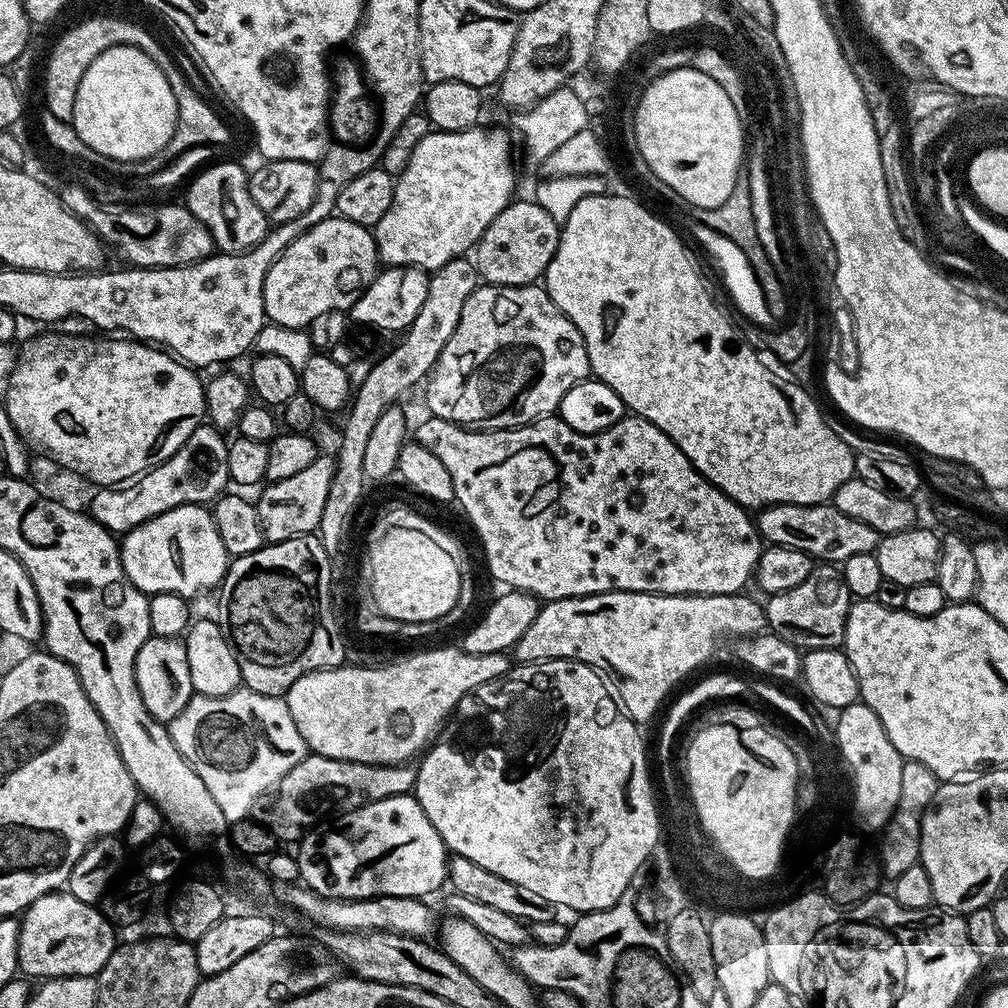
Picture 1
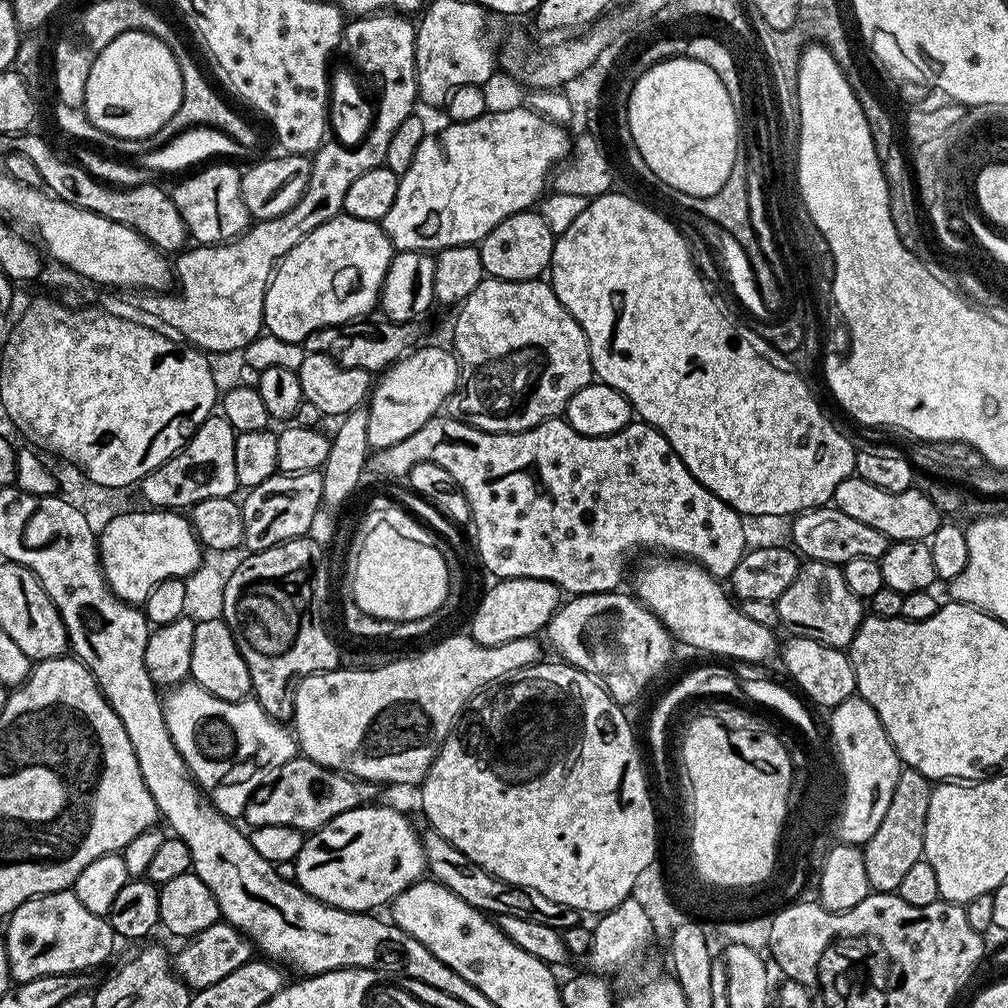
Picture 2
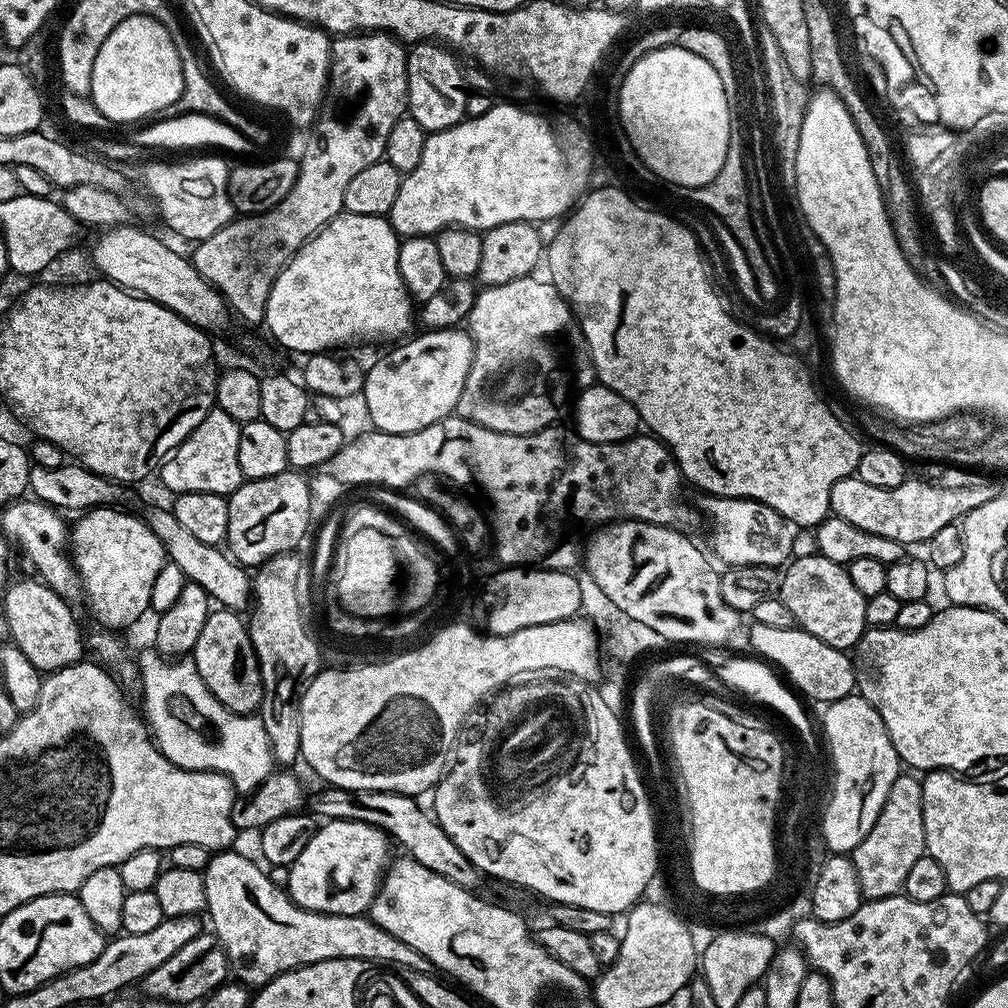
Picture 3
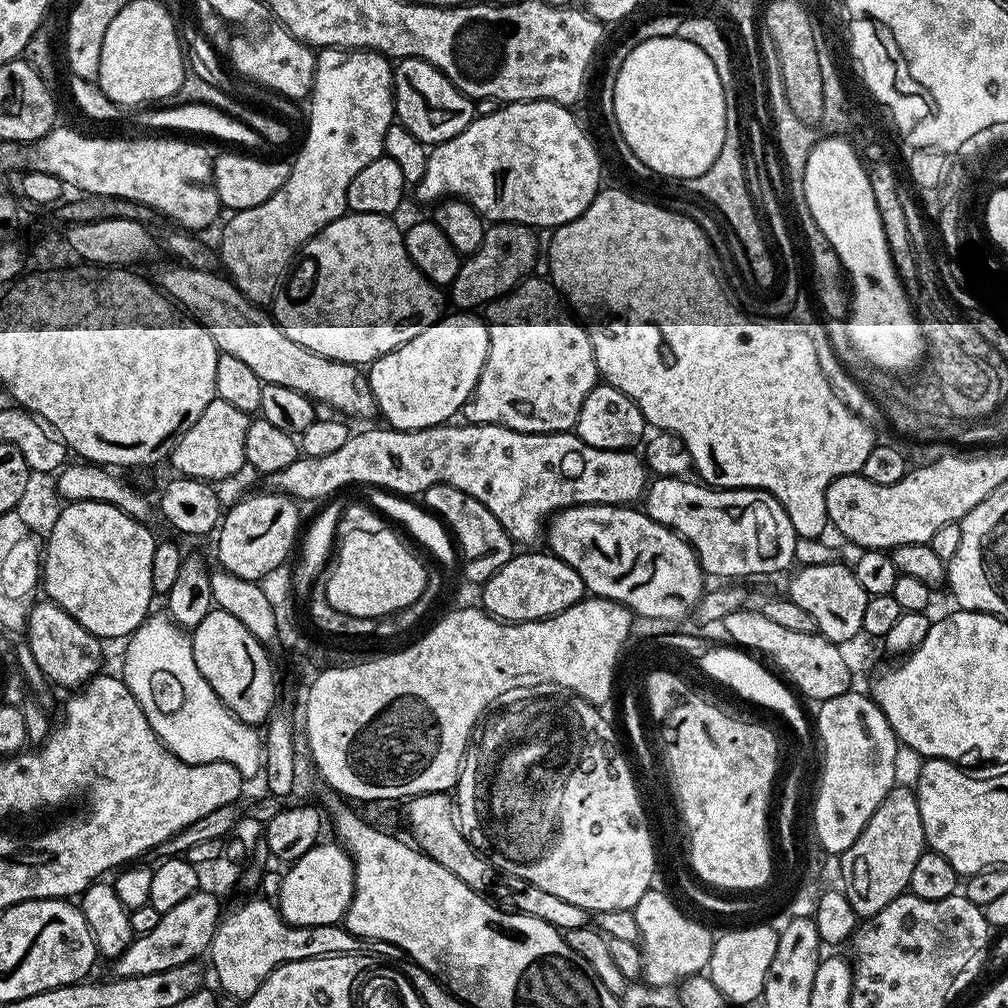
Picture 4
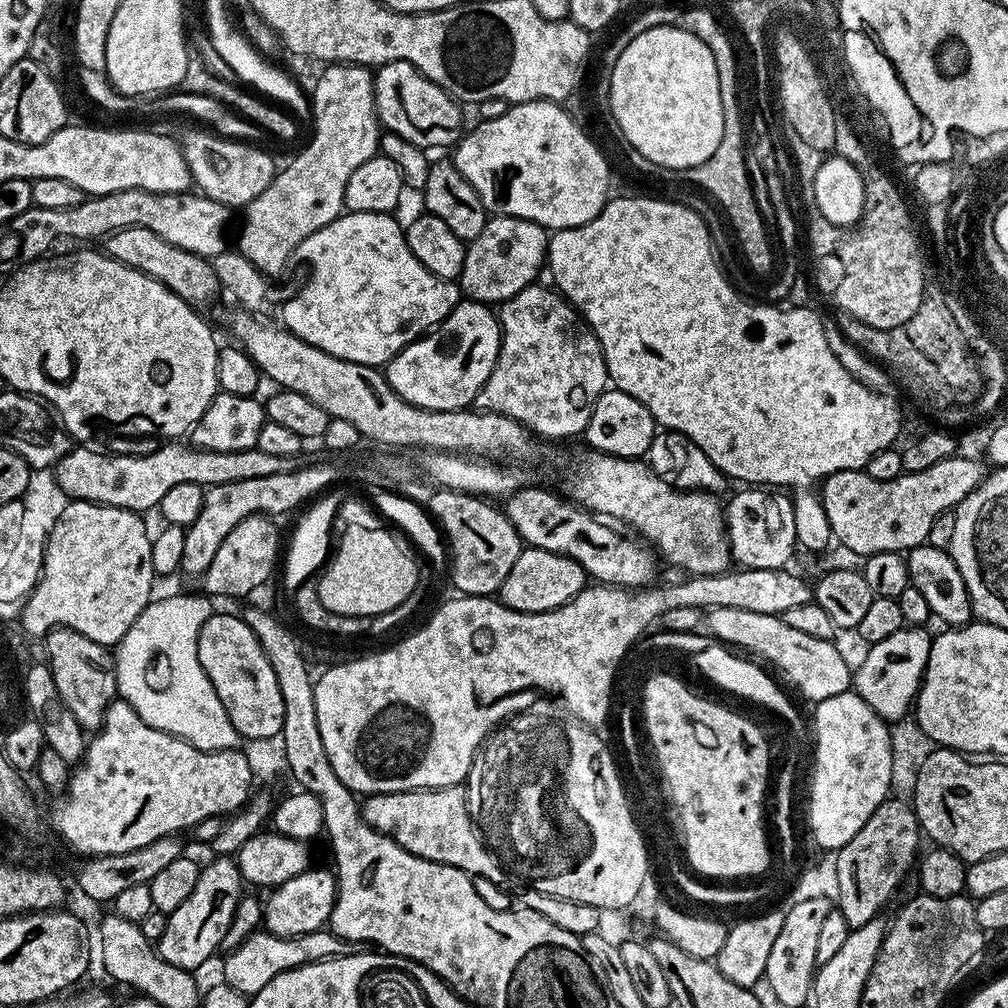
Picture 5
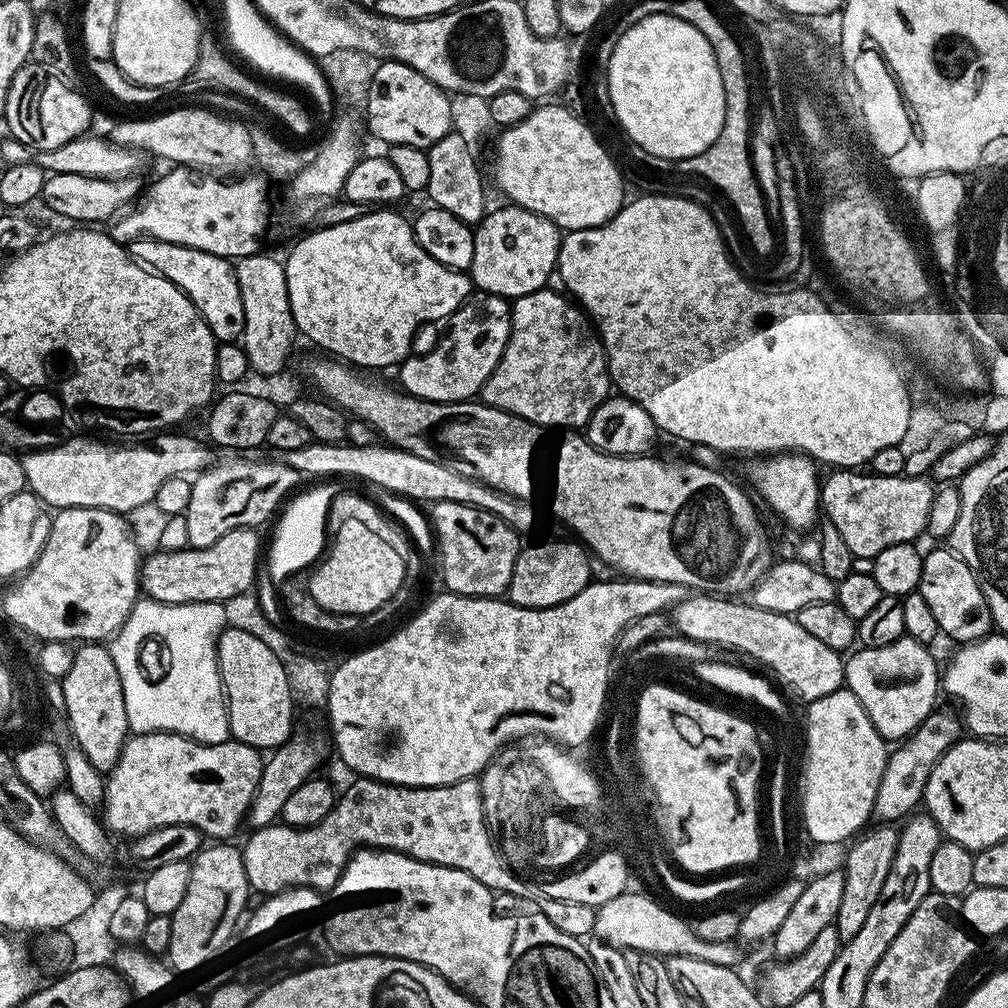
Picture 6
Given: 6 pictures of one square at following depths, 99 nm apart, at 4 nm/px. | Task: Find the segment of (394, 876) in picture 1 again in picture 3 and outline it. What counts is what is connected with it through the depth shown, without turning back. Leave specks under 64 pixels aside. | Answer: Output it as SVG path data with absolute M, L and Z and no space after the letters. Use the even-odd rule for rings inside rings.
M328 820L316 829L314 838L306 842L306 850L298 854L298 858L291 864L289 870L289 884L286 889L293 902L311 912L325 912L339 916L363 916L372 907L372 899L386 875L390 863L388 856L387 835L366 822Z

